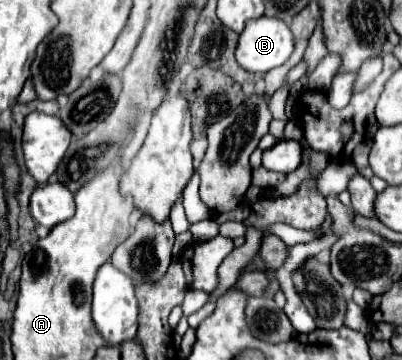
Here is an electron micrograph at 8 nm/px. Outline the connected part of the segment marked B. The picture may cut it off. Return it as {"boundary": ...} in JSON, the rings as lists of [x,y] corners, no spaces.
{"boundary":[[[259,17],[247,23],[237,45],[237,63],[251,73],[267,73],[283,65],[295,49],[289,25],[277,17]]]}

